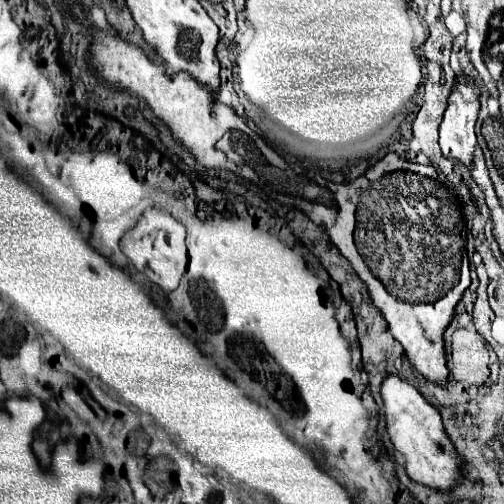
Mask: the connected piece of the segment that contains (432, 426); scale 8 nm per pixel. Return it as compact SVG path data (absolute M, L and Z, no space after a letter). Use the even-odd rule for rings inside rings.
M386 375L382 383L382 399L386 407L386 427L390 441L394 443L396 451L406 457L406 473L410 479L442 493L456 489L462 475L460 453L446 435L438 409L396 375Z

